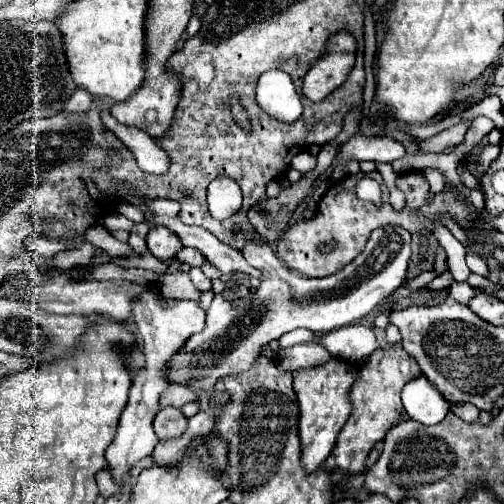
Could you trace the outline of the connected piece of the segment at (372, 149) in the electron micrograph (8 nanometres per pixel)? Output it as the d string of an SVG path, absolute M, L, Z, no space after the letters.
M354 135L346 145L340 147L338 153L338 163L334 173L332 173L332 181L338 181L346 175L344 171L344 163L348 159L356 159L356 161L384 161L384 163L392 163L396 159L402 159L406 155L406 149L400 141L392 139L392 137L366 137L366 135Z

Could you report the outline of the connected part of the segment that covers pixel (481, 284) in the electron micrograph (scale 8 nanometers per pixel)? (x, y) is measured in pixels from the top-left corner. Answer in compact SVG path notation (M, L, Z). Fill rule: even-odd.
M474 273L470 274L467 282L470 286L482 290L487 294L496 292L499 289L499 286L492 283L489 279Z

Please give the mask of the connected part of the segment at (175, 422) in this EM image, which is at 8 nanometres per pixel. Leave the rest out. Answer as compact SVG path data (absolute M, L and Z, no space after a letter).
M164 407L154 417L154 431L158 439L178 437L186 431L186 427L188 427L188 419L180 409L174 409L174 407Z

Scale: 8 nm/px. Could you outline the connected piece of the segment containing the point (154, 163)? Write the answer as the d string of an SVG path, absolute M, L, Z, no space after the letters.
M102 107L102 123L134 153L136 163L144 173L162 175L166 173L166 169L170 169L168 153L160 145L156 145L156 141L150 135L146 135L144 131L134 131L130 127L118 125L118 121L104 107Z

